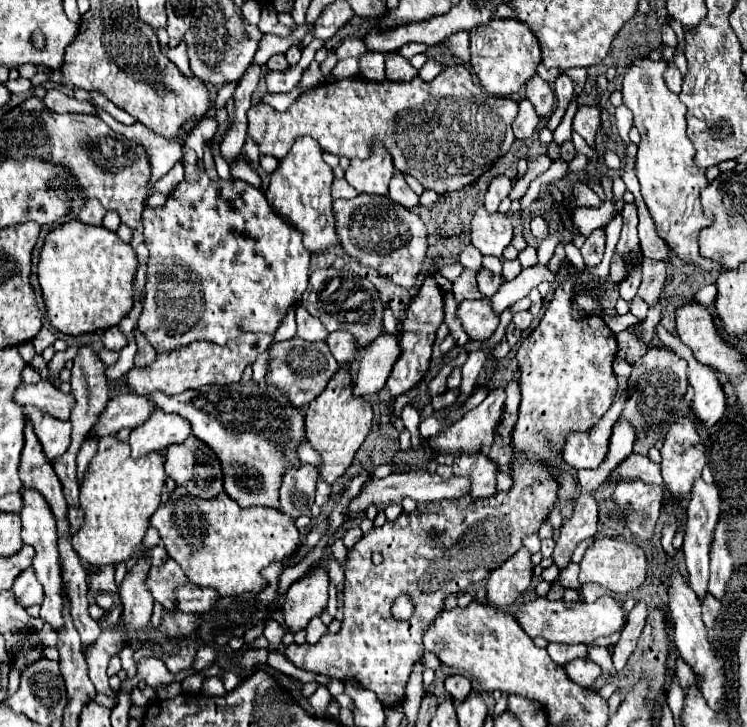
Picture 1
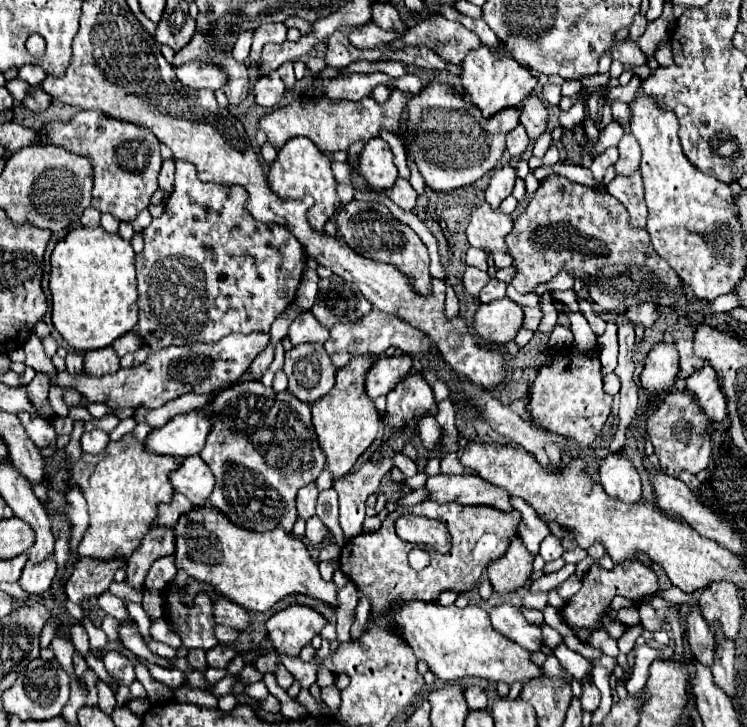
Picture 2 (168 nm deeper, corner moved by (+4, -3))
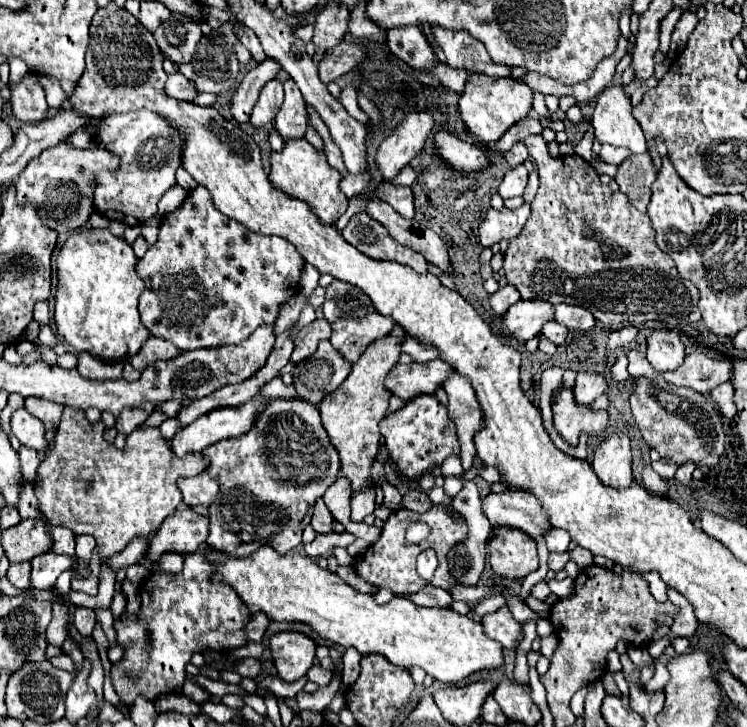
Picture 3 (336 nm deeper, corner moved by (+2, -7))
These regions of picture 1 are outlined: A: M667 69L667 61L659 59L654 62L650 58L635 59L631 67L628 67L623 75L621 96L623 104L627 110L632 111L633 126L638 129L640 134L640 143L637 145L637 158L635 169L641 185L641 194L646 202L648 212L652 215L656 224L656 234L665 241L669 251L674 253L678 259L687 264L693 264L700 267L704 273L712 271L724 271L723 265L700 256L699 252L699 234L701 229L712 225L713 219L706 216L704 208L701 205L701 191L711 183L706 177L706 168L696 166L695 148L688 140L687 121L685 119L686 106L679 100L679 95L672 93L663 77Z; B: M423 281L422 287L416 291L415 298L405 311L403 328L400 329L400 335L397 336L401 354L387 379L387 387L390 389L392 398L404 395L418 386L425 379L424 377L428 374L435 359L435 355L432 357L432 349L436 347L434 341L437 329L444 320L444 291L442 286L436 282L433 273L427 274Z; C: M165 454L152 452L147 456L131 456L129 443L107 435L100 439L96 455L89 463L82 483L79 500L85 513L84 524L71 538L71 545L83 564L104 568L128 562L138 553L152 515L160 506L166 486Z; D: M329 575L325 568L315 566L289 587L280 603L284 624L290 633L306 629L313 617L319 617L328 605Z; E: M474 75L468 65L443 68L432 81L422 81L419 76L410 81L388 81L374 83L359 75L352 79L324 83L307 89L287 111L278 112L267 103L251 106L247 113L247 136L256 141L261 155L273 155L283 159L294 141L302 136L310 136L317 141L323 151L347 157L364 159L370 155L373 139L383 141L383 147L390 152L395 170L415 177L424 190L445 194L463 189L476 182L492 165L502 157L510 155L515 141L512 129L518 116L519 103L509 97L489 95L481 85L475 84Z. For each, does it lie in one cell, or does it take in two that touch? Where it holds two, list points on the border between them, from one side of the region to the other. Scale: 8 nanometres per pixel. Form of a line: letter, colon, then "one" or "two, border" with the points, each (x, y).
A: one
B: one
C: one
D: one
E: one

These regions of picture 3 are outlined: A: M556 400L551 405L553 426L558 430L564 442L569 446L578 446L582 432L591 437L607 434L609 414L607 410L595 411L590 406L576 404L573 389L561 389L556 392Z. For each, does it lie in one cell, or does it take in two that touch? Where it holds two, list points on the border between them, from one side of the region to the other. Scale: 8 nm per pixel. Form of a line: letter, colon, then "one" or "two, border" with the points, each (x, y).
A: one

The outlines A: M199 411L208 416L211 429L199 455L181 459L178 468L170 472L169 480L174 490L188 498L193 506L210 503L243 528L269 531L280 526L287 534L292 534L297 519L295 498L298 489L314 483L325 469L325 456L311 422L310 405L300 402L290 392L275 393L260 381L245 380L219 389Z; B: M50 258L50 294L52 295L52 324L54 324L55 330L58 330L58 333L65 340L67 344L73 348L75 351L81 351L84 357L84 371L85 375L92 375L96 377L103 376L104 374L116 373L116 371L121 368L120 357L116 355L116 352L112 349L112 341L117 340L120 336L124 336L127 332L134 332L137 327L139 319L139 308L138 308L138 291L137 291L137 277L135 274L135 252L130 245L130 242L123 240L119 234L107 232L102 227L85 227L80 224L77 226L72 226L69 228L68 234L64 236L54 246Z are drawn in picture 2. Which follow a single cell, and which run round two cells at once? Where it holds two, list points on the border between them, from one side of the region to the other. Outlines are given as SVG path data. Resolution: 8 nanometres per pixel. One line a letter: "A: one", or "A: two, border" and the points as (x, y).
A: two, border (199, 455), (209, 468), (214, 479), (212, 491), (207, 498), (208, 502)
B: two, border (111, 345), (96, 348), (82, 352)

